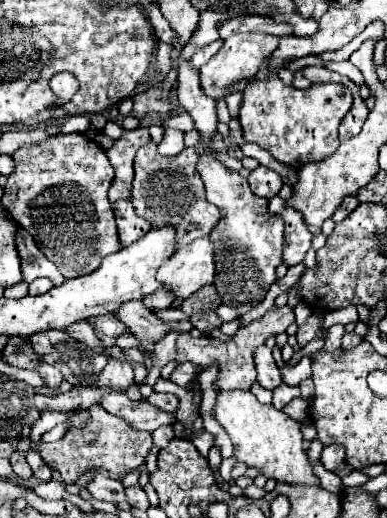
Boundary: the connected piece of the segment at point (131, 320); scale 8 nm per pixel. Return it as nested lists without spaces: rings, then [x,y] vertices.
[[[127,301],[113,313],[121,323],[125,323],[127,329],[137,339],[153,339],[159,341],[169,331],[187,333],[193,329],[191,321],[177,321],[177,323],[163,323],[155,317],[153,311],[149,311],[141,301]]]

